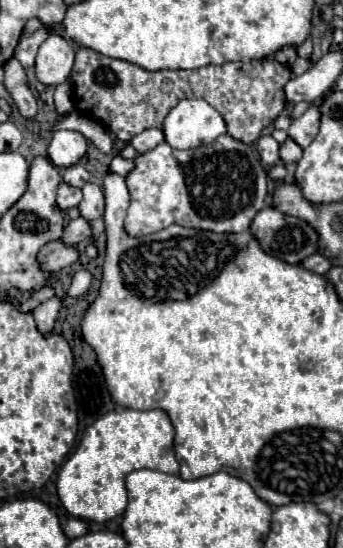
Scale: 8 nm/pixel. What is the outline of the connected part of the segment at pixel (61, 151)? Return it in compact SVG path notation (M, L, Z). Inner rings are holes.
M55 131L53 139L49 143L47 155L53 165L57 167L69 167L79 163L87 155L89 143L79 131Z

